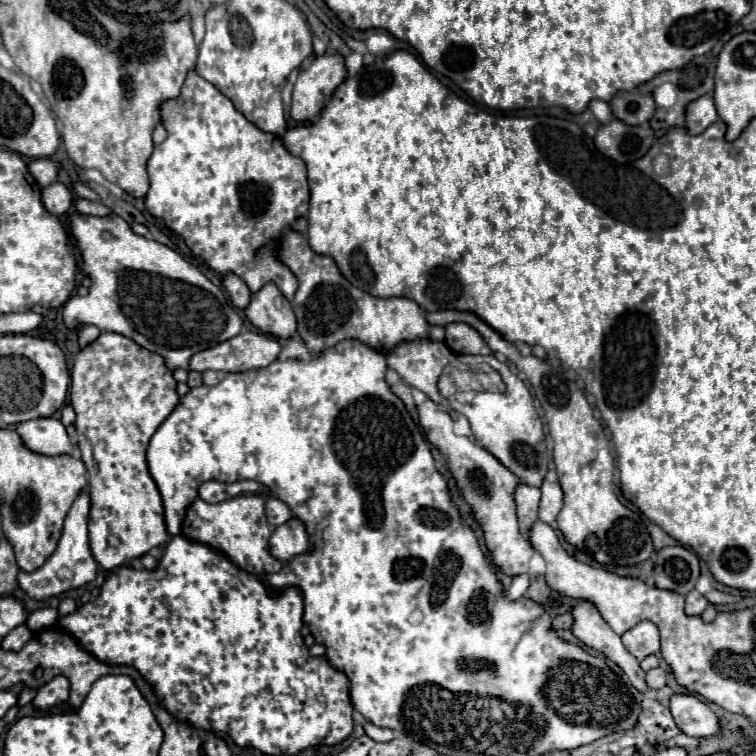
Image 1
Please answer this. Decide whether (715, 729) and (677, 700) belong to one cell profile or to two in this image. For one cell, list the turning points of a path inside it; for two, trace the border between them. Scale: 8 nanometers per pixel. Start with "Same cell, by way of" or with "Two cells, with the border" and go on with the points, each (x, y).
Same cell, by way of (696, 709)

